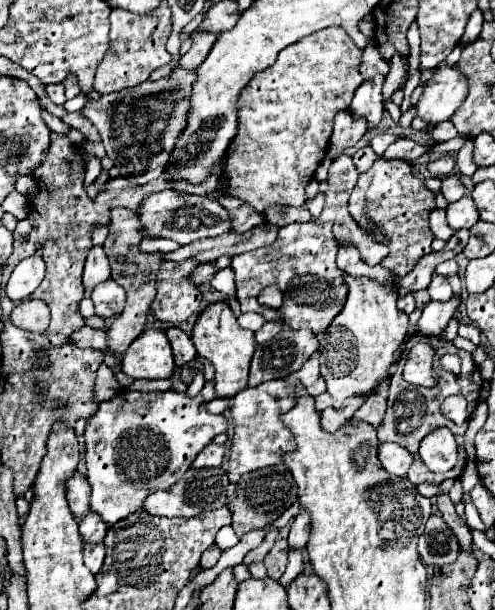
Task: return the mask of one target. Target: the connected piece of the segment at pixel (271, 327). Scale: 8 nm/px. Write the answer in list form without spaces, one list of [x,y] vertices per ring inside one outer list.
[[[276,320],[276,322],[266,322],[258,332],[254,332],[256,334],[256,342],[258,344],[262,344],[262,342],[266,342],[266,340],[270,340],[272,336],[276,336],[280,330],[282,330],[282,322],[280,320]]]

